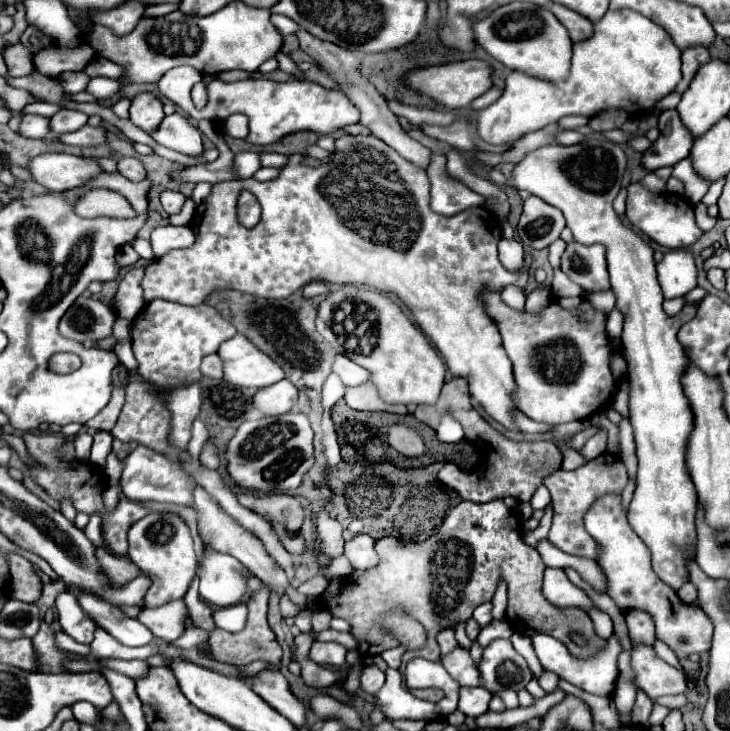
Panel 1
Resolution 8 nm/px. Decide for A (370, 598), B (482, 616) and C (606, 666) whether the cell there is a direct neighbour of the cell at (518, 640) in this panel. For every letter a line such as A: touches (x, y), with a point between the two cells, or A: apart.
A: touches (522, 632)
B: apart
C: touches (535, 652)

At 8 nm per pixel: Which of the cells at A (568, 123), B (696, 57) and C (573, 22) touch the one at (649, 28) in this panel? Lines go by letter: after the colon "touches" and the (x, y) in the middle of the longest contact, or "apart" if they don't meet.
A: touches (574, 114)
B: touches (680, 70)
C: touches (588, 37)

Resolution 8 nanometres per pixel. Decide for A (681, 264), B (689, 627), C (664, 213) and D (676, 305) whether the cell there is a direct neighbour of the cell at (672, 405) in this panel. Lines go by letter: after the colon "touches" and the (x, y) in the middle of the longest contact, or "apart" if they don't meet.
A: touches (659, 282)
B: touches (650, 554)
C: touches (635, 229)
D: touches (667, 313)

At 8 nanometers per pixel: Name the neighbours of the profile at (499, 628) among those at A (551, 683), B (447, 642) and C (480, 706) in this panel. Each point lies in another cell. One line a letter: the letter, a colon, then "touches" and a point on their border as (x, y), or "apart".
A: apart
B: apart
C: apart

